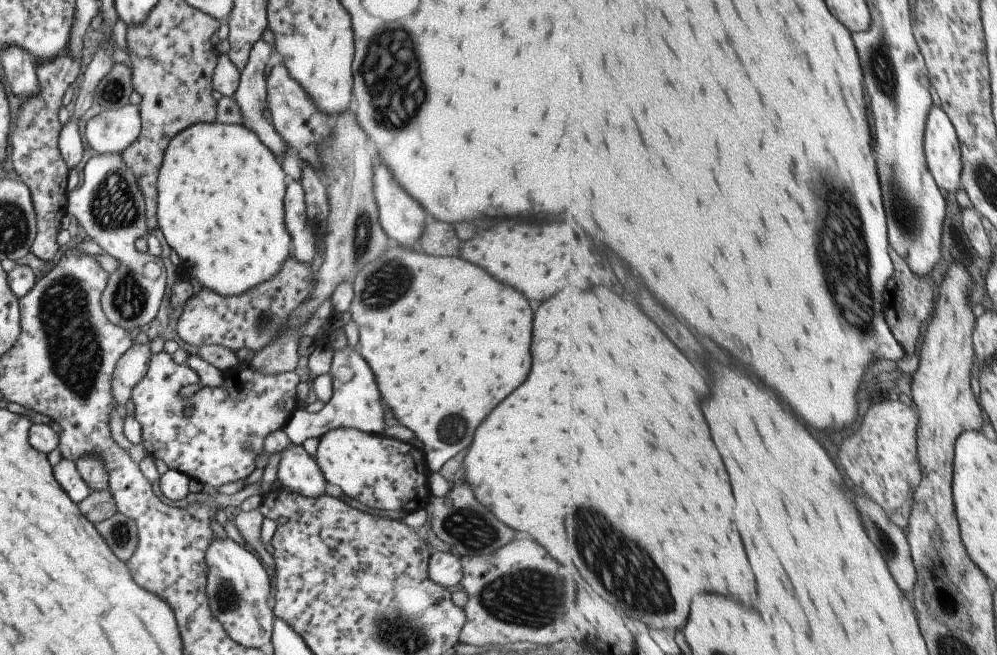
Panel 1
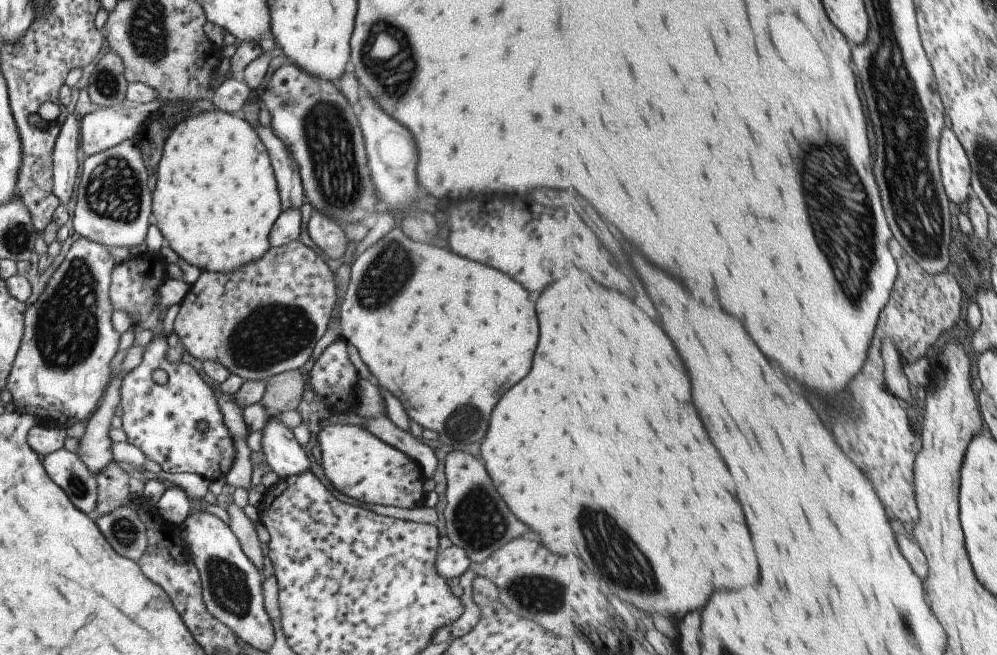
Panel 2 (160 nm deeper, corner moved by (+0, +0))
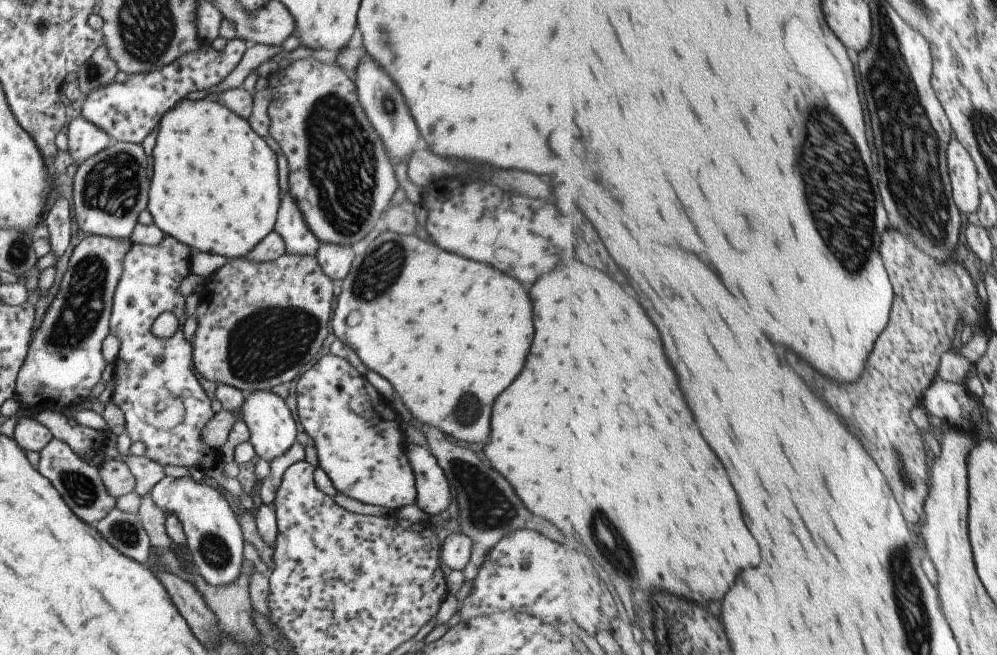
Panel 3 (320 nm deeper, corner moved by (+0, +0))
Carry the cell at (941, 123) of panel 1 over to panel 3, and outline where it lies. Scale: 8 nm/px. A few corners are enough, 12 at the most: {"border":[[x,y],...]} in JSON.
{"border":[[957,138],[948,148],[954,199],[961,212],[980,209],[981,175]]}

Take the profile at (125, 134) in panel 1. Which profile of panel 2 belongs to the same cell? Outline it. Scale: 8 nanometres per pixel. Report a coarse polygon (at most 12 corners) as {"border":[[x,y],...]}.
{"border":[[125,101],[79,118],[89,156],[127,139],[153,113],[153,102]]}

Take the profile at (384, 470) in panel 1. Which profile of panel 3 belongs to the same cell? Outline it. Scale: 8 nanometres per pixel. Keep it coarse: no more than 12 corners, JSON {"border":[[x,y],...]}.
{"border":[[344,359],[295,382],[336,492],[393,513],[416,498],[401,416]]}

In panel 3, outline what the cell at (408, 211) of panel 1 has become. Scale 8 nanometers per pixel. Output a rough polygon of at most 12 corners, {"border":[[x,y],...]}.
{"border":[[371,57],[356,95],[393,166],[419,138],[405,99]]}

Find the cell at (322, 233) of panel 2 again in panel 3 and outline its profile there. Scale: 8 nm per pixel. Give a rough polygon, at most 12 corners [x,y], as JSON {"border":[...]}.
{"border":[[318,243],[315,260],[330,281],[349,270],[351,247]]}

